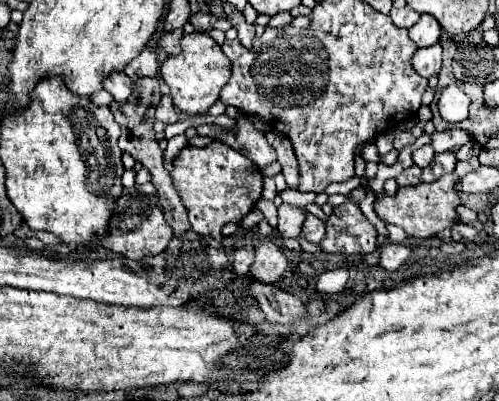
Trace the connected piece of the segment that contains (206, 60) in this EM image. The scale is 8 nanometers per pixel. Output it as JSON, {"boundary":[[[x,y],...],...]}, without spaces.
{"boundary":[[[193,32],[183,36],[183,52],[179,56],[169,56],[161,64],[161,76],[171,88],[173,104],[183,114],[197,116],[207,114],[207,110],[219,100],[221,88],[231,76],[231,62],[207,32]]]}

